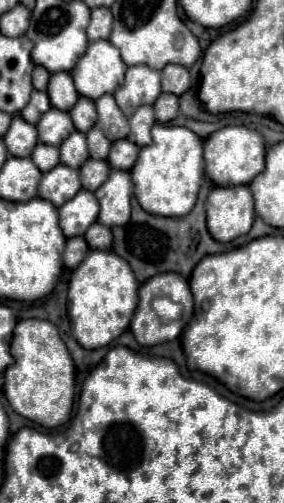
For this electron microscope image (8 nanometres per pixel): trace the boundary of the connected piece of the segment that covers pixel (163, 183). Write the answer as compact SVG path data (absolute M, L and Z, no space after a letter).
M155 123L155 127L151 129L151 137L153 143L141 147L139 159L135 167L129 171L135 185L135 197L139 205L151 215L183 217L193 209L201 187L203 139L187 127L175 127L163 123Z

